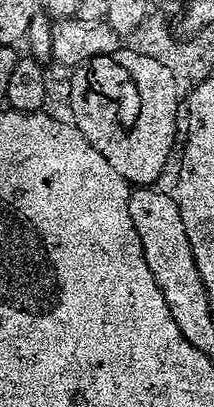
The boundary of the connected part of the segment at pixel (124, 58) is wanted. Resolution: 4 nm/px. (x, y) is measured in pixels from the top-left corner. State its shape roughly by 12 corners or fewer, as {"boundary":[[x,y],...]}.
{"boundary":[[156,55],[73,73],[73,123],[131,186],[154,186],[178,132]]}

